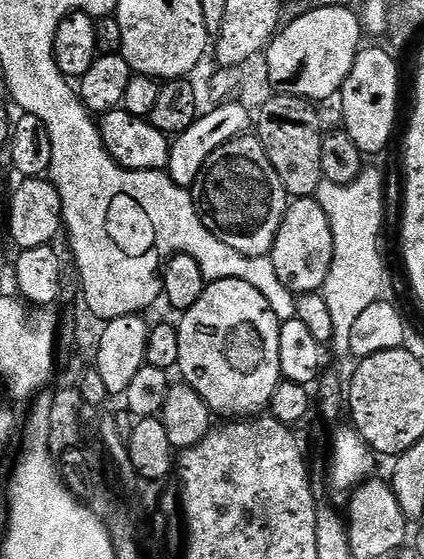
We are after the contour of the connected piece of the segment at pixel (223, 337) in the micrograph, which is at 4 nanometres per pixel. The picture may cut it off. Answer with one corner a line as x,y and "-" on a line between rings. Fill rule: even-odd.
222,279
205,284
201,297
182,313
180,323
178,323
178,372
180,371
183,384
189,385
193,391
207,403
208,408
212,410
217,418
228,417
224,419
252,419
257,415
263,414
269,408
275,389
282,382
280,375
280,356
278,355
278,343
280,342
281,320
270,311
270,303
266,303
263,297
250,283
242,283
242,279

